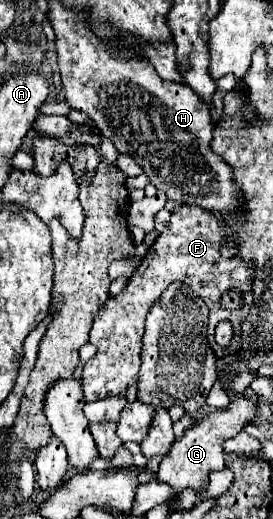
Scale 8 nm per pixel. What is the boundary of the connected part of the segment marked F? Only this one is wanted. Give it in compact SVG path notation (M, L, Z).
M182 206L172 212L170 228L166 228L150 246L126 288L118 296L108 298L102 312L98 312L94 318L90 342L96 346L96 356L84 364L82 372L86 402L96 402L108 396L122 396L126 394L128 386L138 380L146 316L152 304L162 298L162 292L170 284L182 282L192 292L196 292L208 308L220 308L218 300L228 288L238 288L244 294L246 306L252 304L252 282L256 274L252 264L242 256L226 258L220 254L230 238L232 236L228 234L226 224L214 212L192 206Z

